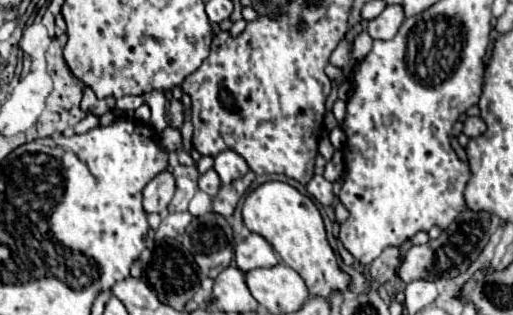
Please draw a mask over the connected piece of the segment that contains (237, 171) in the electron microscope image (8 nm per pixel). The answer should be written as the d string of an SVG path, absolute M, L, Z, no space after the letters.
M220 152L216 158L214 158L214 170L218 172L222 184L228 184L232 180L238 180L242 178L246 172L250 172L246 160L242 160L242 156L238 156L238 152Z

